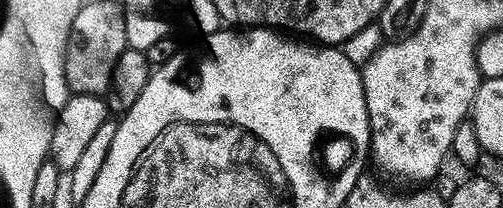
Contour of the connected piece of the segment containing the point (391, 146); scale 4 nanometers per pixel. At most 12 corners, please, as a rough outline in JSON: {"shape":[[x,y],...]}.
{"shape":[[473,40],[382,43],[361,68],[372,163],[438,175],[482,74]]}

